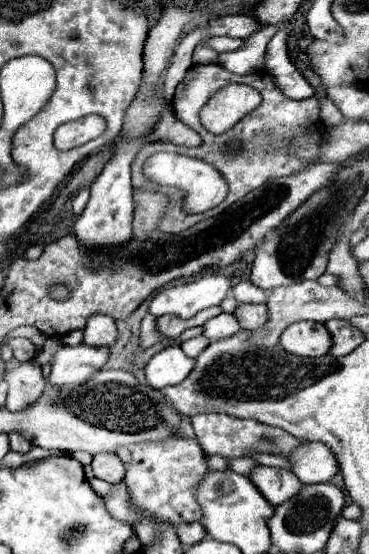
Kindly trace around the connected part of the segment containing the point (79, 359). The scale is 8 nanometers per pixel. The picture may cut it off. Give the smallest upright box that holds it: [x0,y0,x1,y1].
[48,344,108,388]

